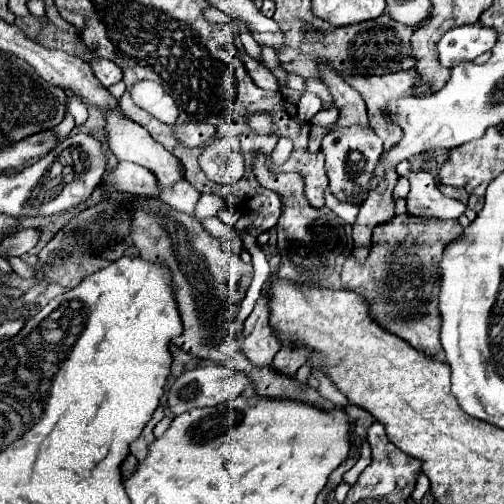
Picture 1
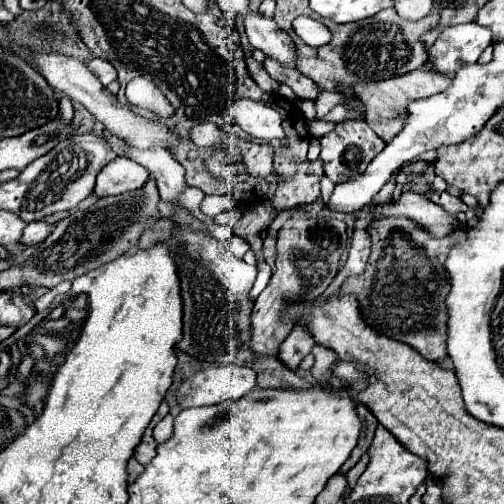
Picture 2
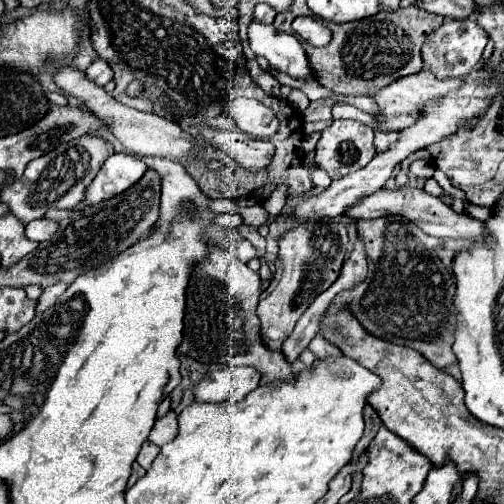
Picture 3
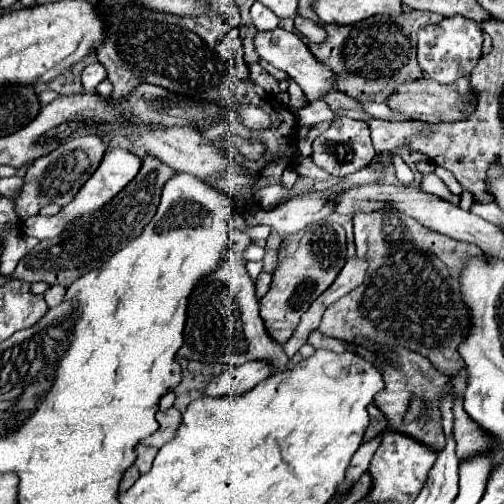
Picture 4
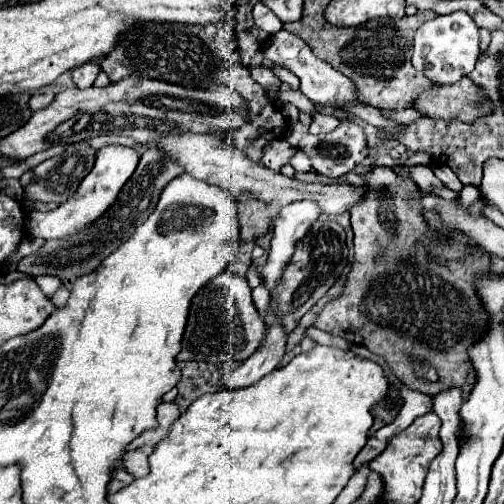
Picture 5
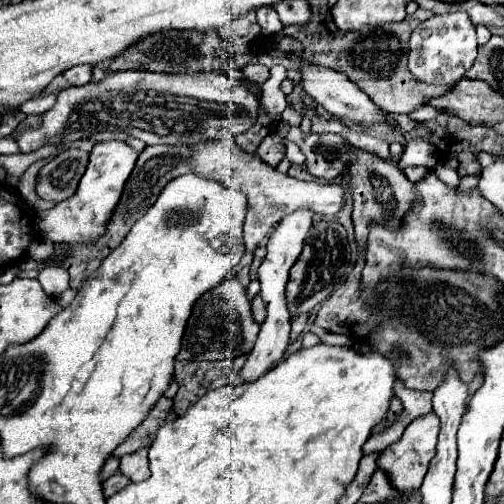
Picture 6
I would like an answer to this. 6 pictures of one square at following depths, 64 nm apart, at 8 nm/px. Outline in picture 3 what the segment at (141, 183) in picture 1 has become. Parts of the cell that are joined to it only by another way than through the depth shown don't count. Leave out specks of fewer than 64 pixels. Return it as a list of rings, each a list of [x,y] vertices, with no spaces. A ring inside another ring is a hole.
[[[112,154],[88,186],[84,200],[92,206],[108,196],[116,196],[126,188],[134,186],[140,176],[144,176],[144,172],[146,164],[140,158],[130,154]]]

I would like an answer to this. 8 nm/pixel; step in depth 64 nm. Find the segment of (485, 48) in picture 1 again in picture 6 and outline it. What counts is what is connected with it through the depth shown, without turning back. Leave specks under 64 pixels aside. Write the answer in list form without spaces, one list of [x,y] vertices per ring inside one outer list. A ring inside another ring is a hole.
[[[458,10],[442,16],[432,16],[422,22],[410,36],[408,70],[412,70],[418,80],[424,80],[428,84],[452,86],[472,68],[476,60],[476,50],[476,28],[466,12]]]

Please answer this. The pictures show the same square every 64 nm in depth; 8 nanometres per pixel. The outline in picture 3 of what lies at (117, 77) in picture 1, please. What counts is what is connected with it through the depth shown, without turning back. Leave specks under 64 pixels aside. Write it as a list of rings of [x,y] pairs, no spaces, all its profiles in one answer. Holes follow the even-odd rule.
[[[94,60],[94,62],[86,68],[86,72],[88,72],[88,78],[90,78],[90,80],[96,80],[96,84],[100,84],[100,86],[108,84],[108,82],[112,80],[112,76],[114,76],[112,68],[110,68],[108,64],[104,64],[104,60]]]

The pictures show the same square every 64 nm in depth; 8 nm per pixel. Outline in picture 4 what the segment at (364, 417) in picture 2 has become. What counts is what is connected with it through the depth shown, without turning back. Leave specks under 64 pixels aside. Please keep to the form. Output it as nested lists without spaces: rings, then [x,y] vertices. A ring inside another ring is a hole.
[[[370,404],[370,406],[368,406],[368,416],[370,416],[370,424],[368,424],[366,432],[364,432],[364,442],[368,442],[368,440],[376,438],[376,436],[378,436],[378,434],[388,426],[388,422],[386,422],[384,414],[382,414],[374,404]]]

